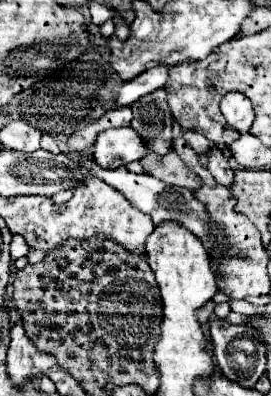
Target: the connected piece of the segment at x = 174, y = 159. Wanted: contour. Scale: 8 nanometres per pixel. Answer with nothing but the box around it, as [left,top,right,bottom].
[144,149,200,193]

